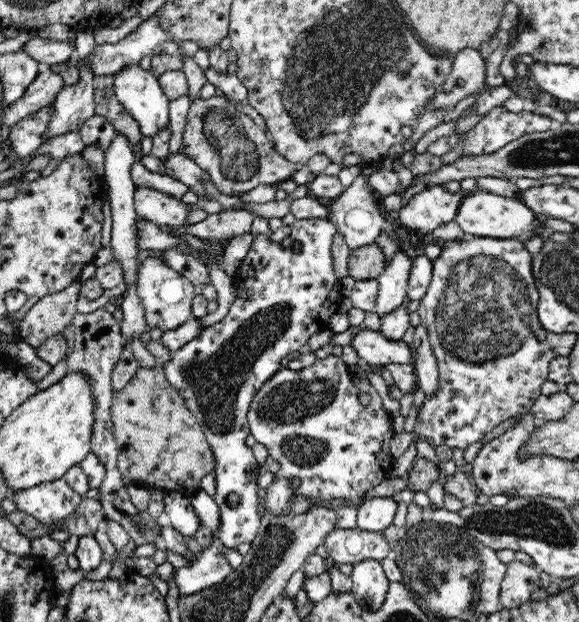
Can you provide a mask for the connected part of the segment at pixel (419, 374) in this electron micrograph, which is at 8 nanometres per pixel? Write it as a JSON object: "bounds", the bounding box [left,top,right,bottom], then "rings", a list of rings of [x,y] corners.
{"bounds":[410,325,440,397],"rings":[[[423,325],[415,327],[415,337],[410,347],[417,352],[414,360],[416,388],[421,388],[426,397],[434,397],[440,385],[438,363],[432,352],[429,334]]]}

